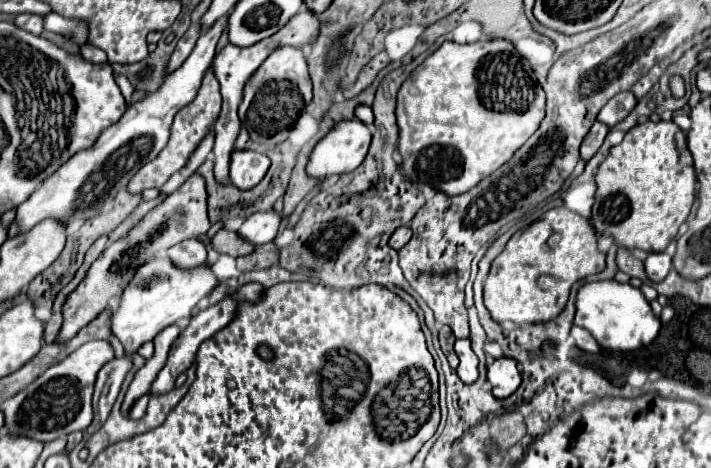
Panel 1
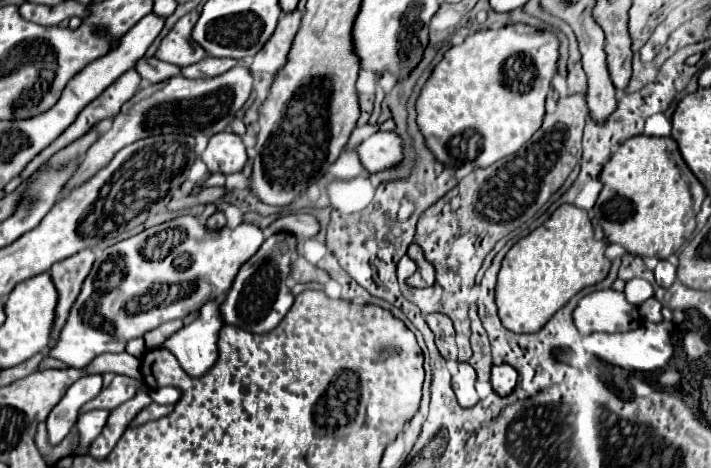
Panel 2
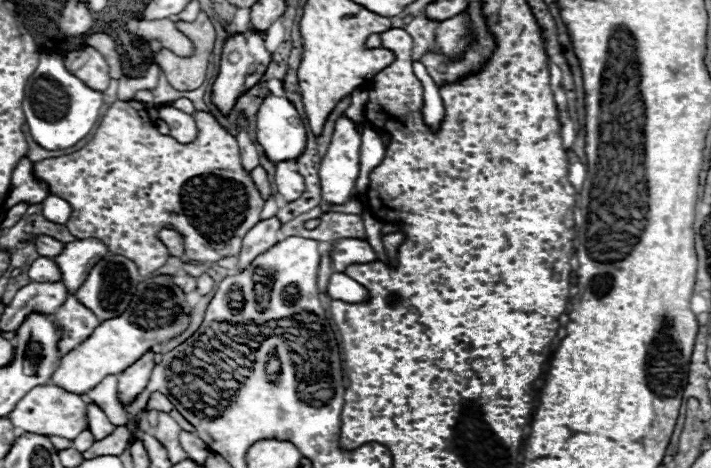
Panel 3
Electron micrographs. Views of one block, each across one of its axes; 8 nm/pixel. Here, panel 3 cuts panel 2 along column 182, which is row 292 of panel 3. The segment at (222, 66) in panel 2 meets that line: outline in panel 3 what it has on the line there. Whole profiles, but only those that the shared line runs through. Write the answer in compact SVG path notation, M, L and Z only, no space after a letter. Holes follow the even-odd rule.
M84 238L64 244L64 252L54 256L52 260L58 264L62 272L62 282L68 288L68 294L76 294L82 282L88 276L88 270L108 254L106 244L96 238Z

